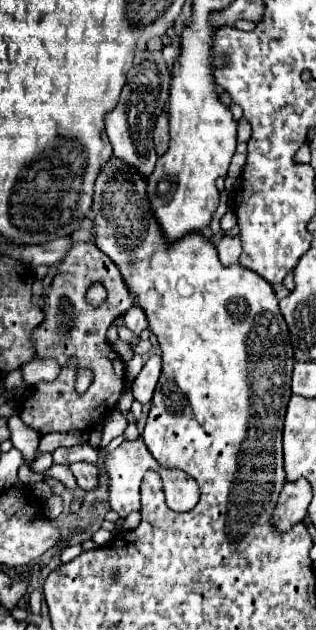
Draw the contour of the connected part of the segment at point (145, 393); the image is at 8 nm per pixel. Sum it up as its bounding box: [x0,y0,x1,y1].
[132,355,162,405]

